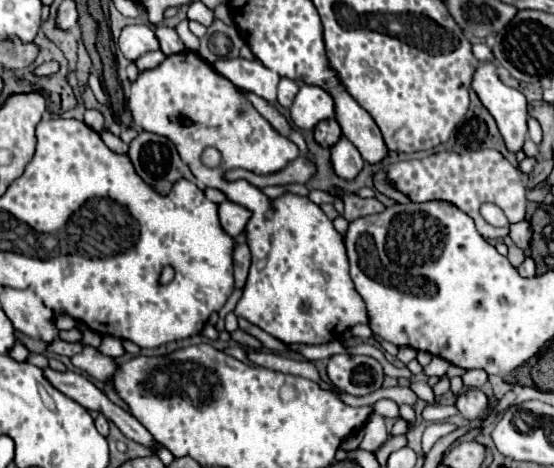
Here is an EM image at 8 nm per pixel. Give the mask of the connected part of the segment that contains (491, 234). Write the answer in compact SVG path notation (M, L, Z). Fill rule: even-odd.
M476 150L476 152L466 152L466 154L438 152L422 160L398 162L388 168L388 178L400 192L410 196L412 202L444 200L458 206L458 210L462 210L476 222L478 232L486 240L504 238L508 234L508 228L490 226L480 216L480 206L484 202L492 202L500 206L510 222L524 220L524 214L526 214L528 200L526 200L526 188L524 188L522 176L518 168L514 168L498 150Z

